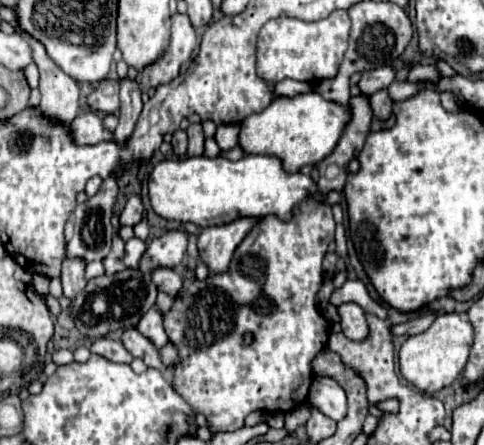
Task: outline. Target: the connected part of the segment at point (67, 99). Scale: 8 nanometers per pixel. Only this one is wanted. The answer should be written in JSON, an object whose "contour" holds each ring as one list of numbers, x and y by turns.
{"contour":[[26,37,30,41,34,61,40,69,40,109,46,113,46,117,58,117,58,121,72,121,78,115,80,107,80,85,76,79,66,75,48,55,38,41,32,37]]}

